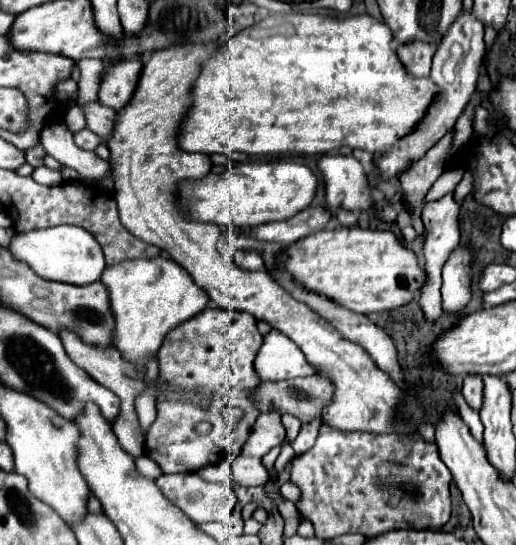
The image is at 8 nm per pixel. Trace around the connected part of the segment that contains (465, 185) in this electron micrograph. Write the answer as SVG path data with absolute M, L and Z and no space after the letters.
M469 171L465 172L463 179L454 190L454 198L459 205L462 204L464 198L471 192L473 176Z

